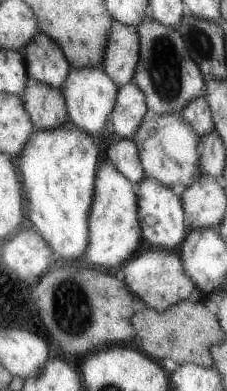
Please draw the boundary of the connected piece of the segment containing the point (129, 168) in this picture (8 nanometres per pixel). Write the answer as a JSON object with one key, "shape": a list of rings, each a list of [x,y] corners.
{"shape":[[[123,137],[116,144],[111,144],[107,151],[108,161],[117,167],[129,181],[135,185],[146,179],[146,173],[141,167],[137,145],[132,138]]]}

